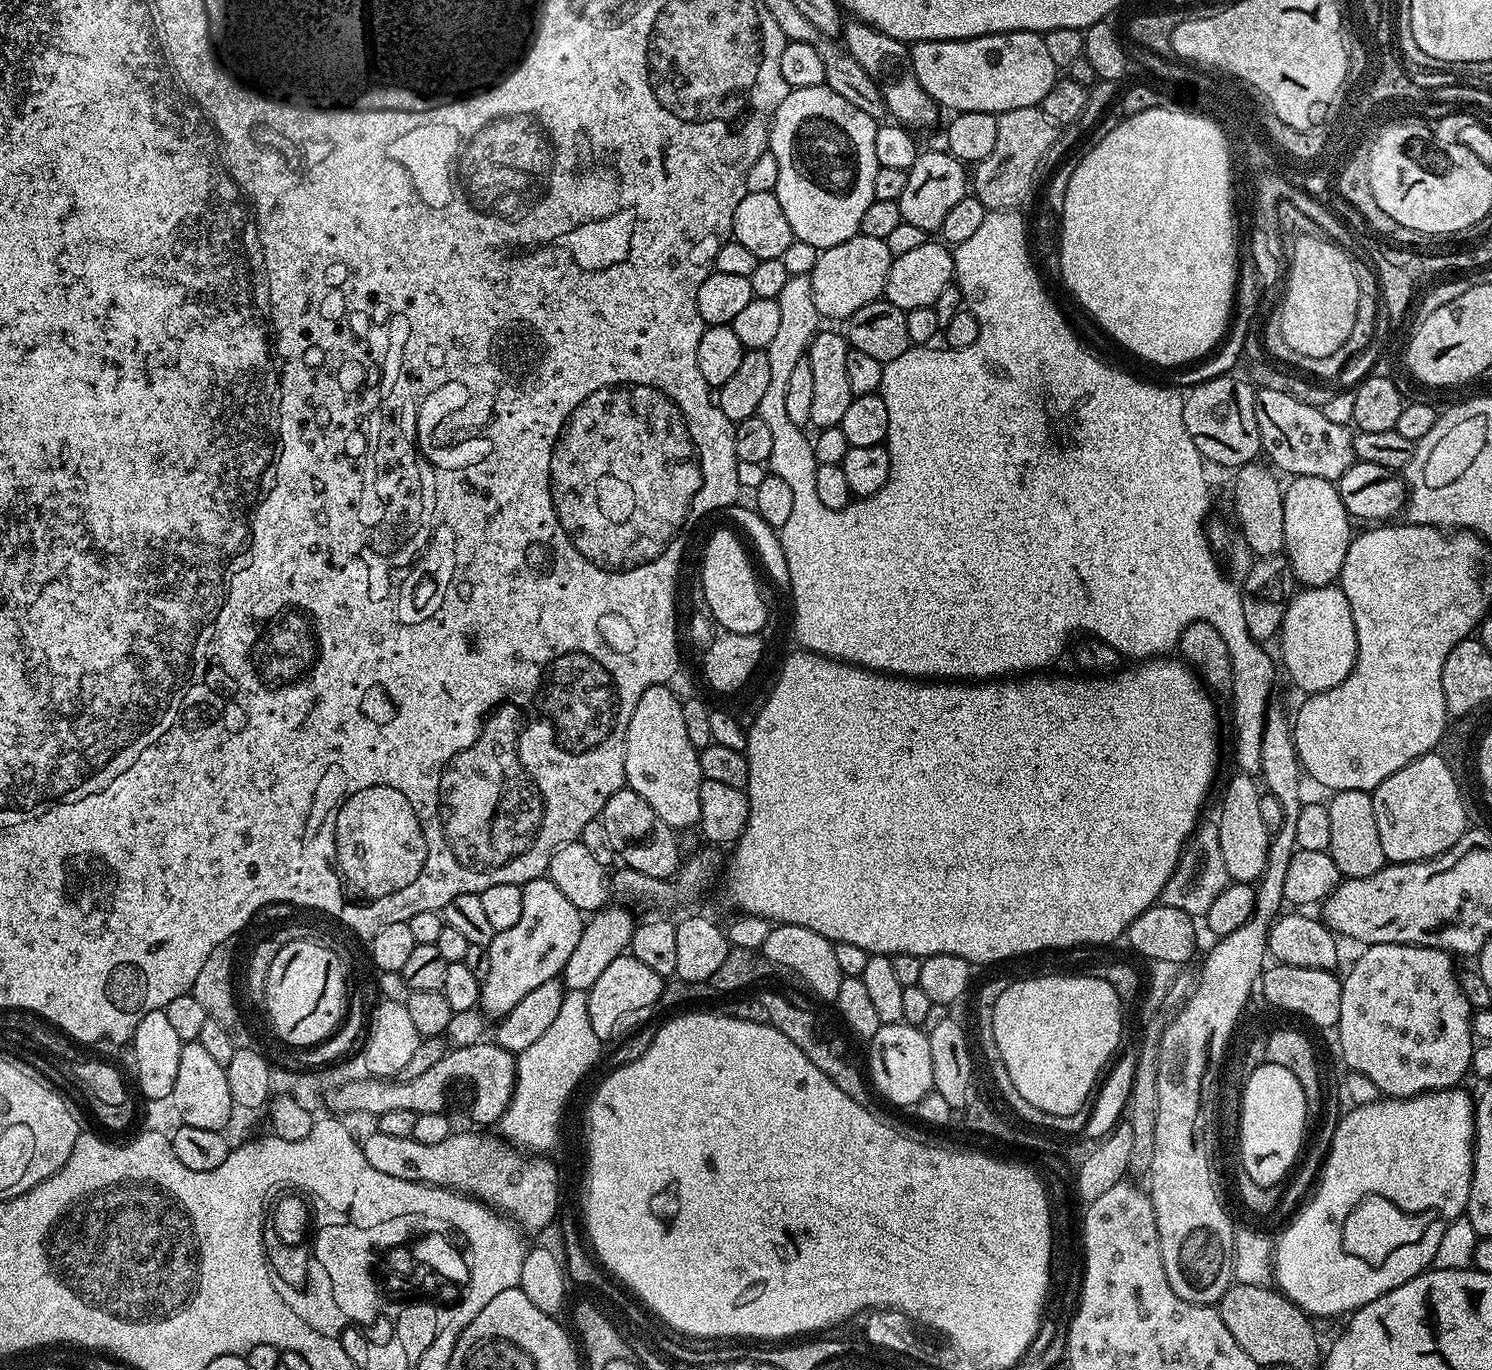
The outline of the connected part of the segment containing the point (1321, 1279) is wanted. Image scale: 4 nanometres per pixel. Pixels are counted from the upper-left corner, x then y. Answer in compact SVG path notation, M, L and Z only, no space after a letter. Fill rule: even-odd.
M1463 1087L1443 1088L1437 1092L1423 1092L1421 1096L1406 1096L1403 1098L1379 1098L1368 1105L1355 1105L1353 1108L1347 1109L1339 1117L1336 1126L1336 1132L1333 1134L1332 1143L1328 1147L1327 1157L1323 1162L1322 1171L1318 1176L1318 1183L1315 1185L1314 1191L1307 1197L1306 1203L1287 1221L1286 1229L1280 1236L1280 1241L1277 1239L1274 1244L1274 1284L1279 1291L1283 1292L1288 1299L1295 1302L1301 1310L1308 1313L1309 1317L1317 1318L1316 1316L1341 1316L1347 1317L1349 1314L1357 1312L1362 1306L1366 1306L1370 1302L1374 1302L1382 1294L1386 1294L1390 1290L1394 1290L1398 1286L1402 1286L1406 1282L1410 1282L1415 1276L1419 1276L1431 1265L1432 1259L1435 1256L1435 1251L1438 1250L1438 1244L1442 1242L1443 1232L1447 1230L1448 1224L1453 1220L1461 1219L1465 1215L1468 1199L1470 1198L1470 1182L1472 1181L1472 1149L1476 1139L1476 1106L1474 1096L1468 1092L1463 1092Z

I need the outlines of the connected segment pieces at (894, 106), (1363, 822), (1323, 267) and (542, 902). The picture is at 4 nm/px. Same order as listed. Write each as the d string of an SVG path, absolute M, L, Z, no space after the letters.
M855 18L849 19L844 25L842 43L848 53L874 78L878 90L888 107L888 116L897 124L903 124L909 130L916 128L935 129L940 120L942 109L935 100L922 90L922 82L914 74L914 62L912 61L912 49L905 41L898 38L890 38L890 34L882 34L878 29Z
M1346 790L1335 793L1327 801L1330 814L1330 846L1328 853L1332 856L1334 866L1338 866L1341 877L1353 880L1366 878L1386 863L1382 854L1382 841L1378 839L1378 822L1374 822L1374 802L1371 795L1362 790Z
M1301 236L1295 243L1292 248L1292 265L1286 268L1288 289L1284 292L1284 305L1278 308L1282 338L1286 338L1286 346L1290 346L1290 350L1296 350L1307 358L1326 358L1342 346L1354 327L1360 296L1358 281L1354 276L1354 260L1352 256L1348 257L1349 253L1339 244L1333 244L1327 238Z
M541 878L523 885L522 914L518 917L518 922L514 922L510 930L497 932L496 937L486 946L490 954L490 974L486 974L486 978L481 983L478 1005L484 1016L503 1018L510 1014L526 994L541 986L542 982L559 977L563 973L566 962L570 962L570 954L574 954L574 946L578 946L578 938L582 938L585 923L585 917L574 906L574 902L569 902L562 895L562 890L554 886L552 880Z

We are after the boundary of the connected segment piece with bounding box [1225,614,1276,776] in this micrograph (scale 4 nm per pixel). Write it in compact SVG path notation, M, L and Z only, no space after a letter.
M1240 616L1240 638L1225 640L1233 668L1232 724L1234 726L1234 760L1245 775L1256 776L1261 773L1260 754L1265 715L1268 713L1272 687L1276 676L1272 673L1272 660L1267 647L1261 646L1246 630L1246 617Z

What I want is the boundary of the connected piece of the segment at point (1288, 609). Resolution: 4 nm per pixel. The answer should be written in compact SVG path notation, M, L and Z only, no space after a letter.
M1338 586L1301 587L1285 603L1279 644L1285 670L1304 694L1325 692L1338 686L1338 682L1346 682L1356 664L1358 638L1354 634L1354 614L1350 614L1350 602L1346 602L1343 590Z

